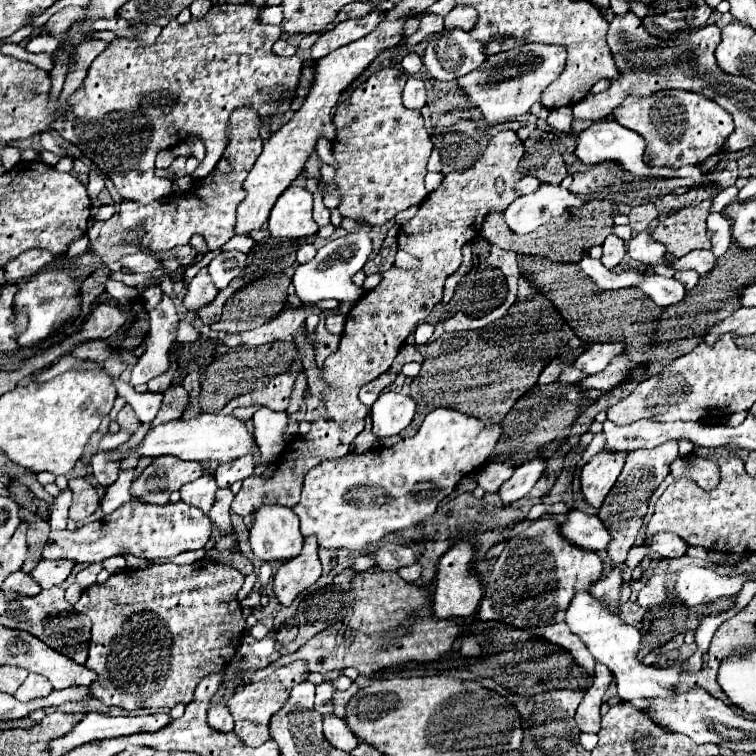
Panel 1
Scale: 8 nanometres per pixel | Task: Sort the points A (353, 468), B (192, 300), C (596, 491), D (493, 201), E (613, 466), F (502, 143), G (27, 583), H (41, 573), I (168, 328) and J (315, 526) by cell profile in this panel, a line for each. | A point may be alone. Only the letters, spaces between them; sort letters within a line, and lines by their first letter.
A J
B
C E
D F
G
H
I

